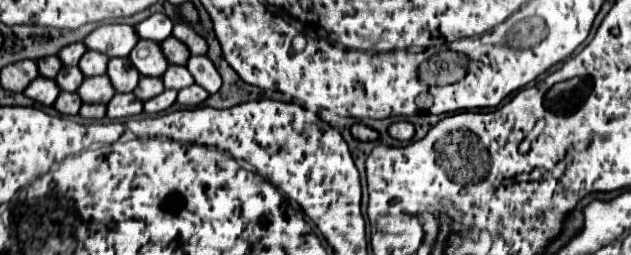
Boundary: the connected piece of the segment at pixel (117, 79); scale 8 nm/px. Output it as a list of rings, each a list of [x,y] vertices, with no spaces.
[[[112,58],[108,62],[108,76],[116,92],[132,92],[140,80],[138,70],[134,70],[130,58]]]

